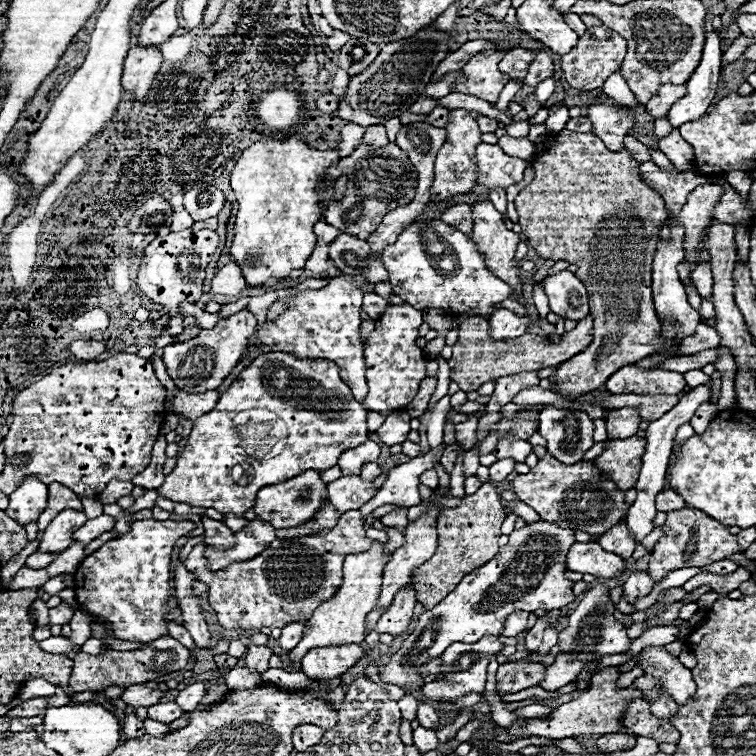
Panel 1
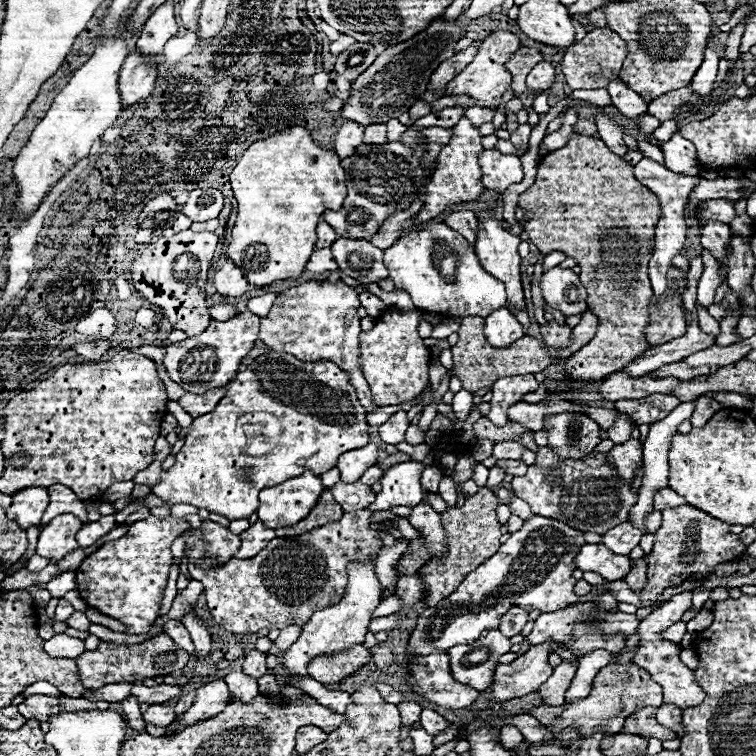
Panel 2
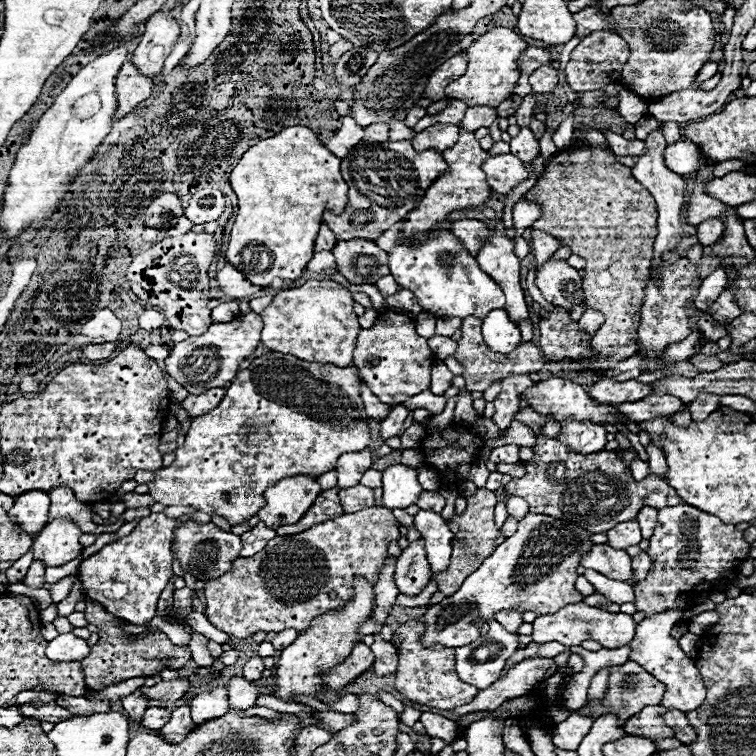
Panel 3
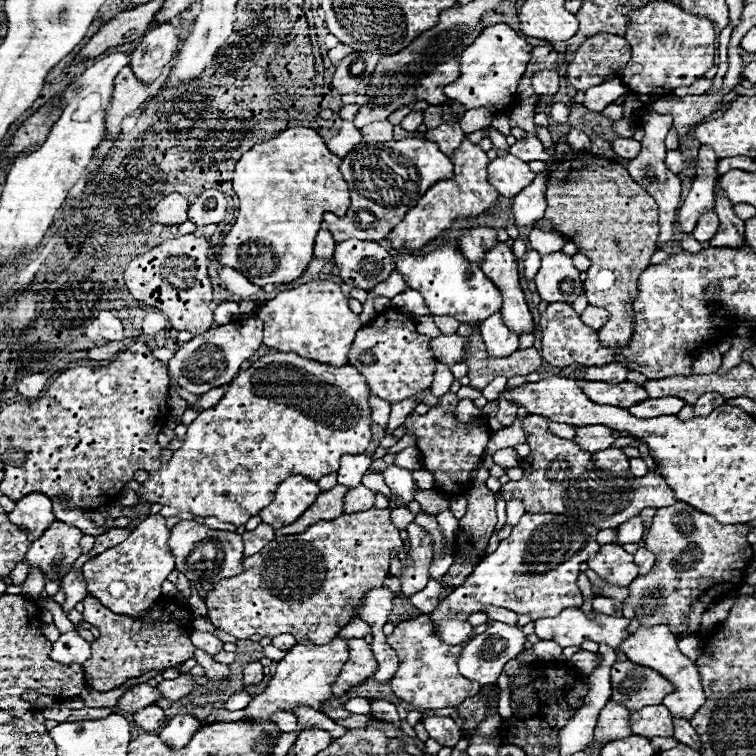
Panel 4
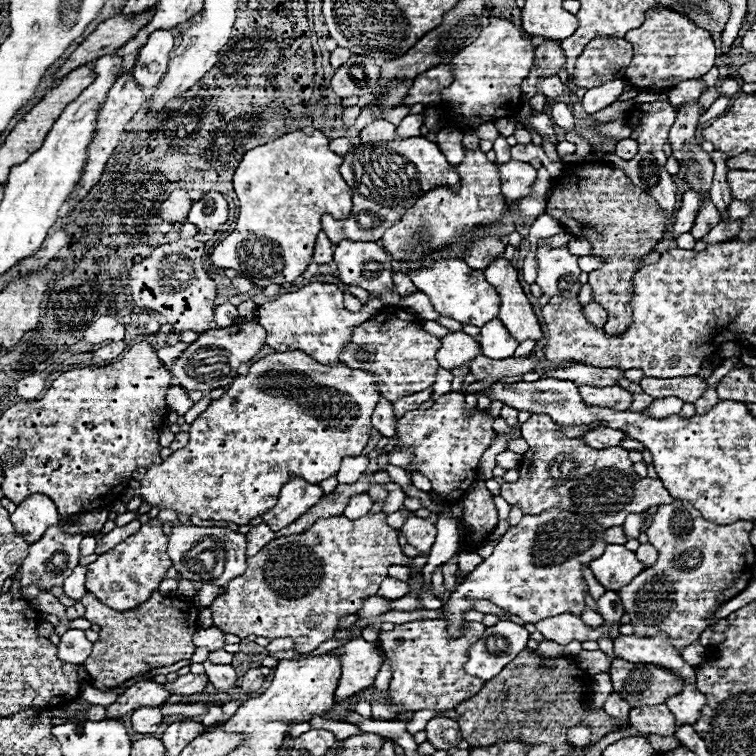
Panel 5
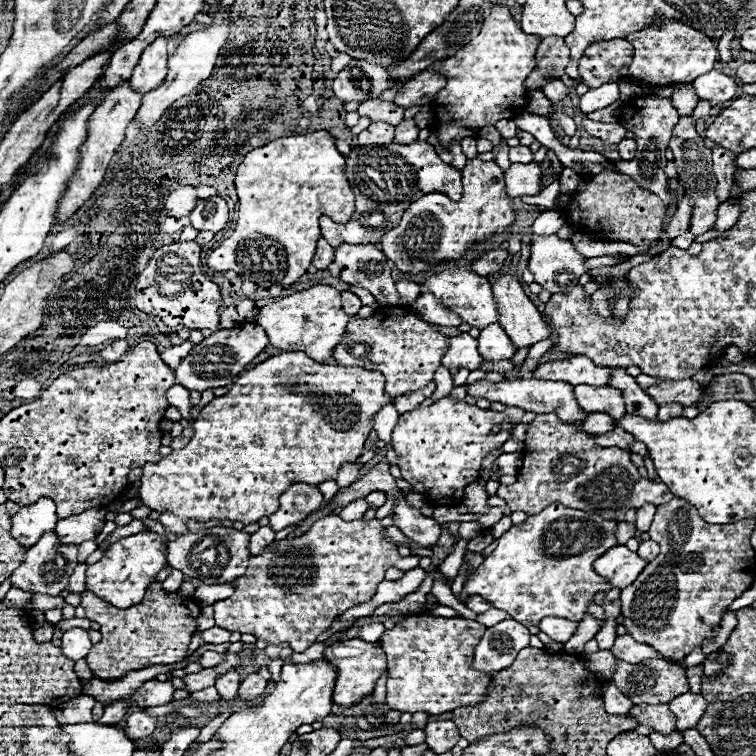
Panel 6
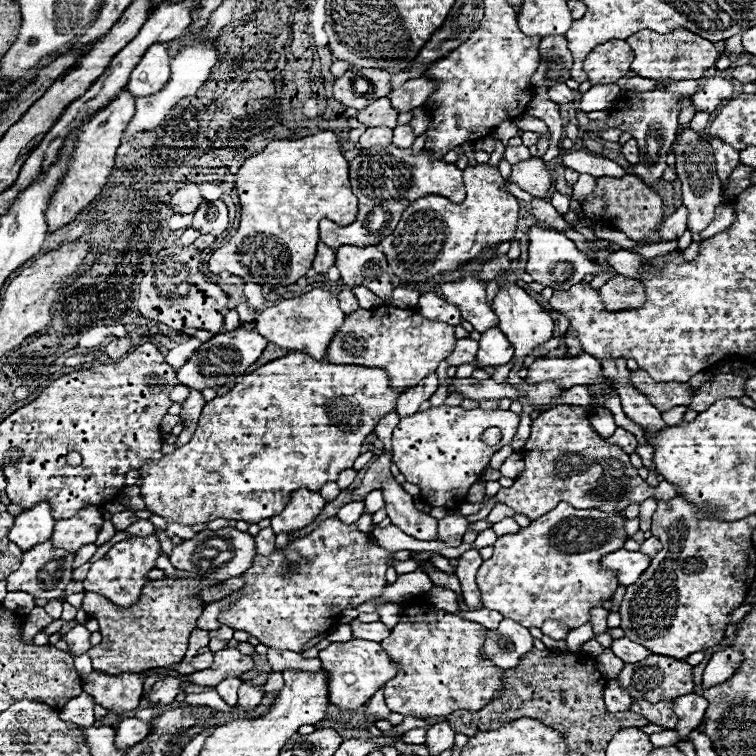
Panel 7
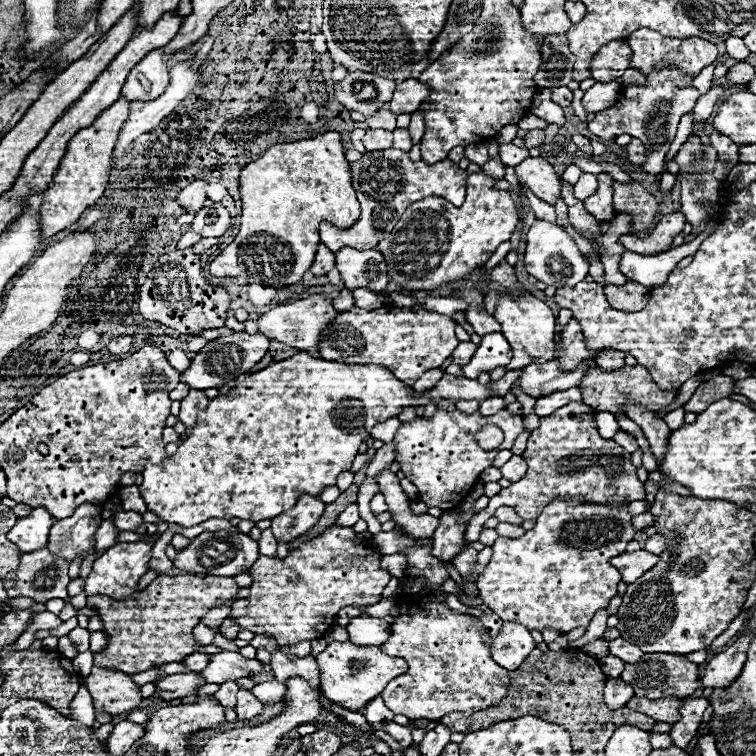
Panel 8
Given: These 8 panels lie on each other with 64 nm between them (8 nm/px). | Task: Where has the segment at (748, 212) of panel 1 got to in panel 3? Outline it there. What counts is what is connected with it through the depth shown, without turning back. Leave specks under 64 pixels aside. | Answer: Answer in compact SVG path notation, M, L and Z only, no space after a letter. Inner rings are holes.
M694 188L688 200L686 220L690 226L698 226L708 218L722 218L726 214L726 206L720 200L714 200L702 192L702 188Z

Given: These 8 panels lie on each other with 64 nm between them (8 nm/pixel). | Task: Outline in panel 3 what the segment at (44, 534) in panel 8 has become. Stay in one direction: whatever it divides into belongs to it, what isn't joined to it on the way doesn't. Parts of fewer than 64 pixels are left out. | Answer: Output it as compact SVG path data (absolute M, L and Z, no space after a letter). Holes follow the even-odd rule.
M30 490L14 498L14 506L8 510L8 518L14 520L24 532L36 534L48 524L50 498L44 490Z

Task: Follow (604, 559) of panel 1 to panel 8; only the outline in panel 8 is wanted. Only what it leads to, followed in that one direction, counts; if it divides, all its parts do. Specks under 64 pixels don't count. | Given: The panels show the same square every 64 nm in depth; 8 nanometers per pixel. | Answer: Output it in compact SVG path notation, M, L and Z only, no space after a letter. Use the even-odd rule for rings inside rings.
M636 550L636 552L622 552L614 558L610 558L610 564L620 570L622 580L626 584L632 584L638 580L642 574L646 574L654 564L658 562L656 554L650 554L646 550Z

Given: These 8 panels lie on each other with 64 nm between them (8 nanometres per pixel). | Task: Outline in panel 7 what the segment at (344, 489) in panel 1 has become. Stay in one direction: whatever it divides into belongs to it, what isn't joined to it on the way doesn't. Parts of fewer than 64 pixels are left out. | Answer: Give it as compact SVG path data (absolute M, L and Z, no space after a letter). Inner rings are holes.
M350 502L350 504L342 506L336 516L346 524L354 524L362 516L362 512L364 512L364 502Z

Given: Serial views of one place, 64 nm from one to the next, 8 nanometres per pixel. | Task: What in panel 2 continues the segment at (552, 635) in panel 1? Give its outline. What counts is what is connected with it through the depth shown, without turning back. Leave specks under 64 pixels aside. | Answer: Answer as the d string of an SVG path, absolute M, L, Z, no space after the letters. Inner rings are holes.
M546 640L540 646L530 648L528 654L522 654L512 664L500 664L494 674L496 684L492 696L500 702L506 702L536 692L552 672L552 666L548 664L552 644L554 640Z

